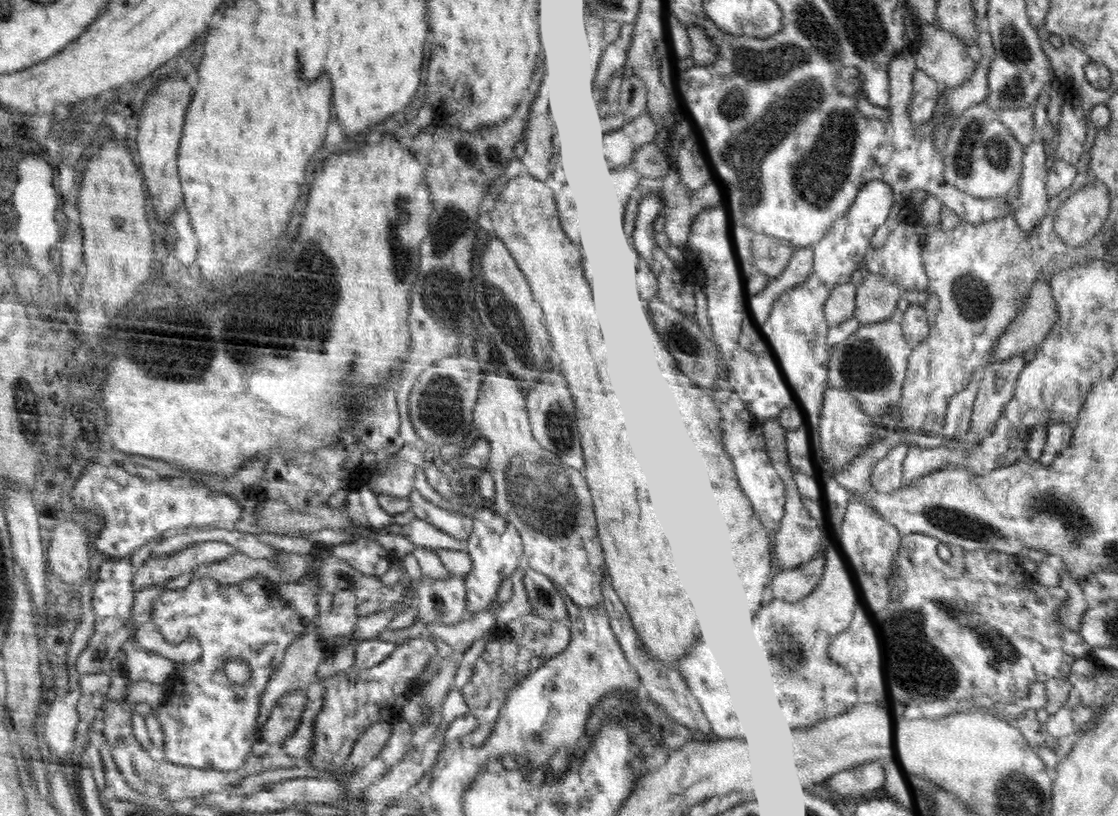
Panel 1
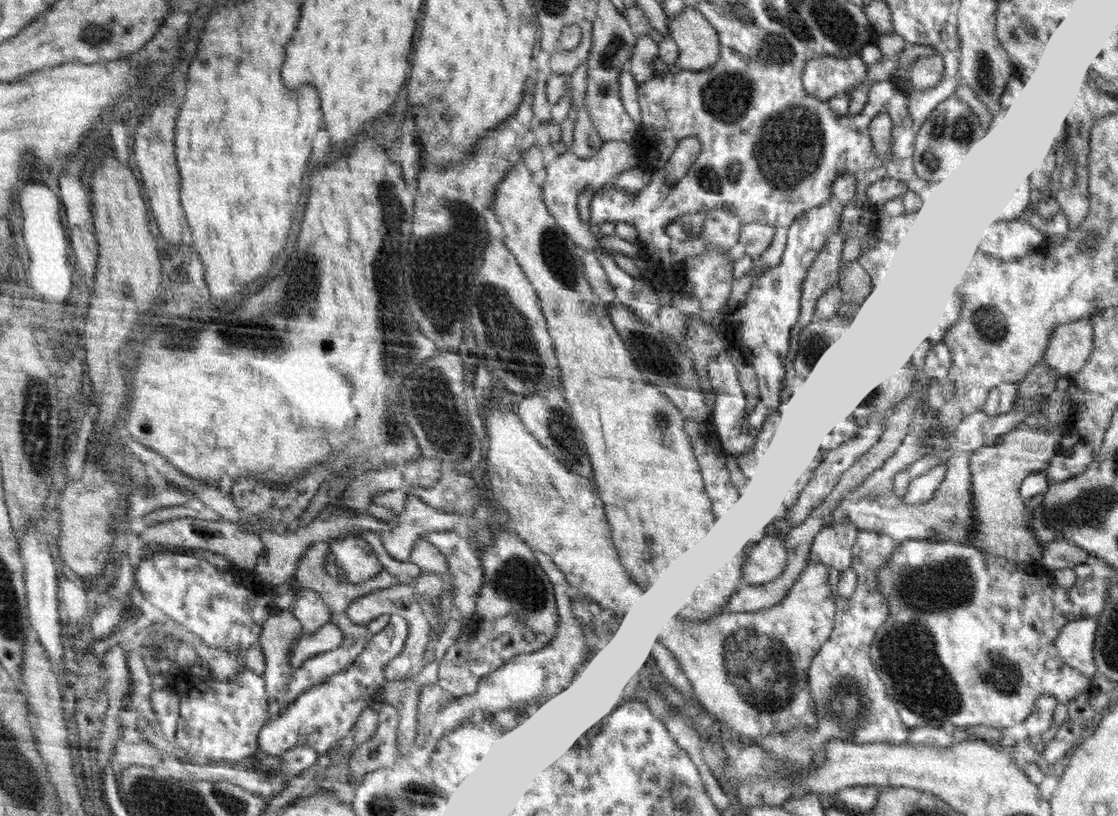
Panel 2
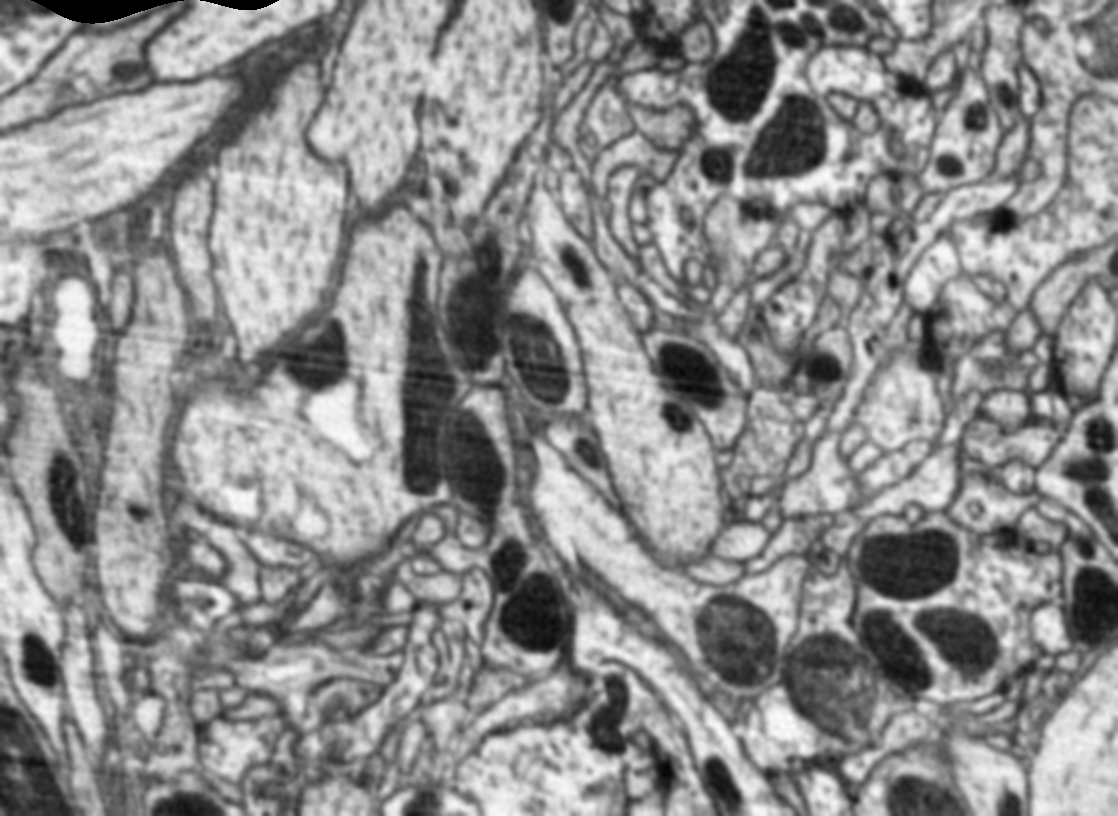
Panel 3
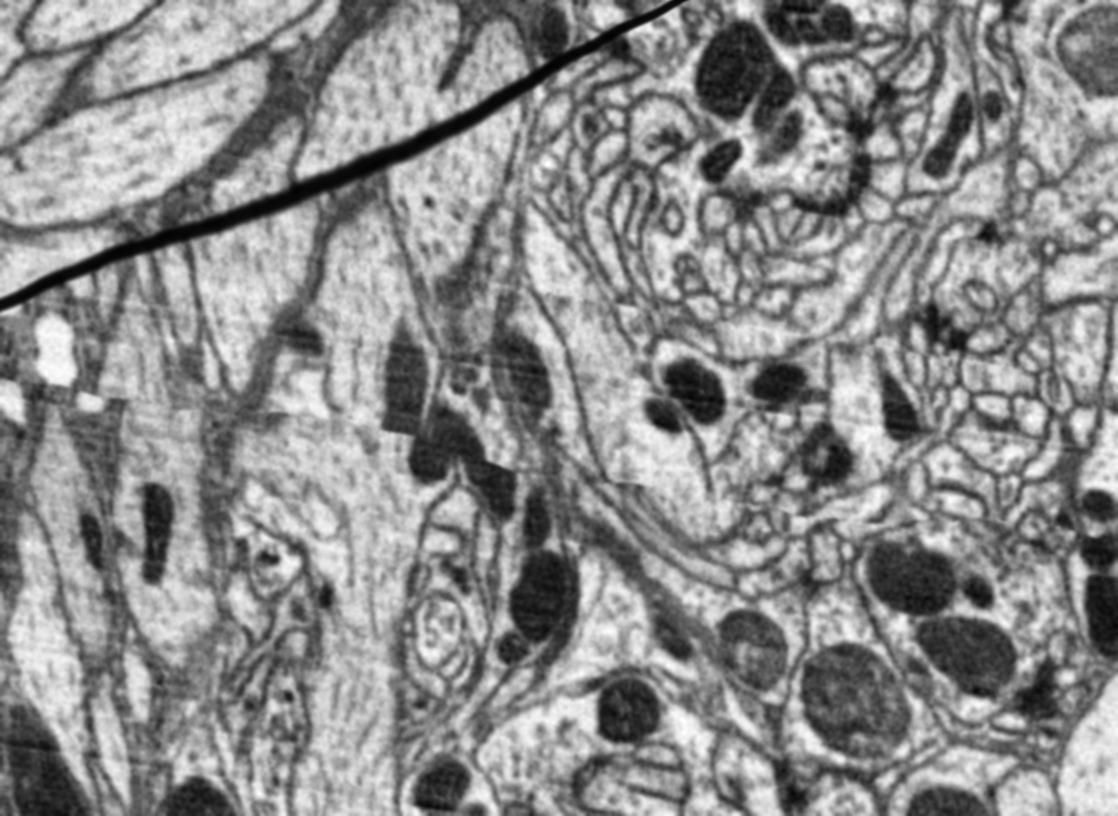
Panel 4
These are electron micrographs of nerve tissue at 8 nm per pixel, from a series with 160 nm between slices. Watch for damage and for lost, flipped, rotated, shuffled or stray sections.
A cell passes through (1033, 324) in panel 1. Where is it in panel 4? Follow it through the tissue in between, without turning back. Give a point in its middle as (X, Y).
(1116, 265)

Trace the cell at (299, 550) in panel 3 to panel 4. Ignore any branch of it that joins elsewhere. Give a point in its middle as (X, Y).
(272, 564)

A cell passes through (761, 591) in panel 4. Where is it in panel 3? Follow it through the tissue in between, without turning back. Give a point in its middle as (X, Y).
(796, 536)

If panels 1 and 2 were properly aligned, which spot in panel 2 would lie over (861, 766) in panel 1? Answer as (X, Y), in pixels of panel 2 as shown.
(836, 790)

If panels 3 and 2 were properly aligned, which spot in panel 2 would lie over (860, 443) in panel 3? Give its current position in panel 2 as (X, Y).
(881, 469)

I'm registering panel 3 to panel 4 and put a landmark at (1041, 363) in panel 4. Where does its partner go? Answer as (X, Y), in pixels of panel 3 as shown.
(1054, 356)

